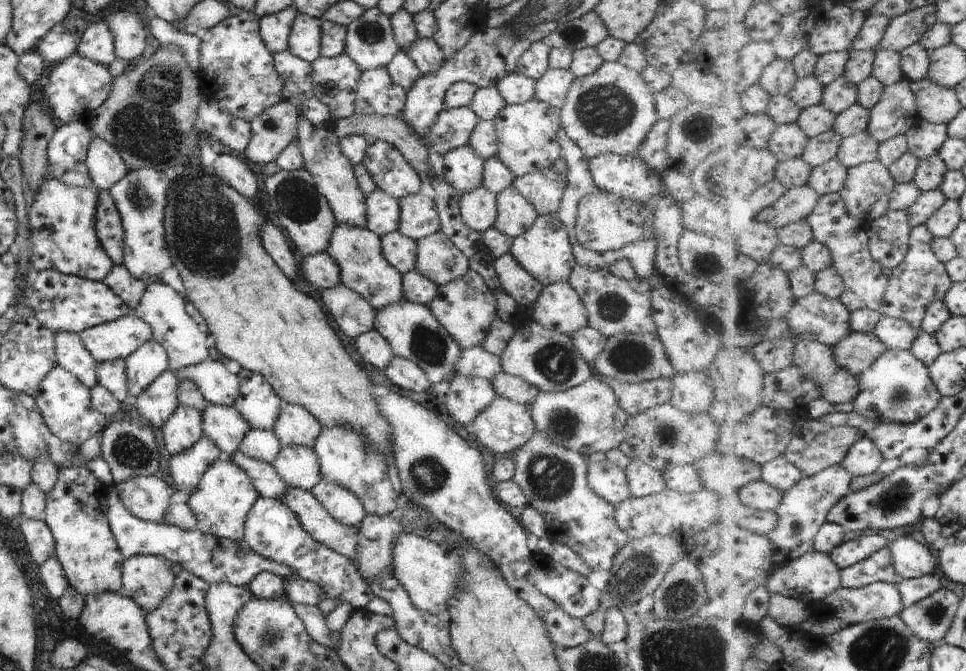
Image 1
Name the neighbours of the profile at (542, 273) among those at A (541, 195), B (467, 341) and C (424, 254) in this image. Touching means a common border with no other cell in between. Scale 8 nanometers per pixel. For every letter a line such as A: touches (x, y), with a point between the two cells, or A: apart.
A: touches (546, 213)
B: apart
C: apart

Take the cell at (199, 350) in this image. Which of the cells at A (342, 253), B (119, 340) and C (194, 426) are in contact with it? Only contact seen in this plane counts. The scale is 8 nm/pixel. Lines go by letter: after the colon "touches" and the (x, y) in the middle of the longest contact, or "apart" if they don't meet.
A: apart
B: touches (143, 321)
C: apart

